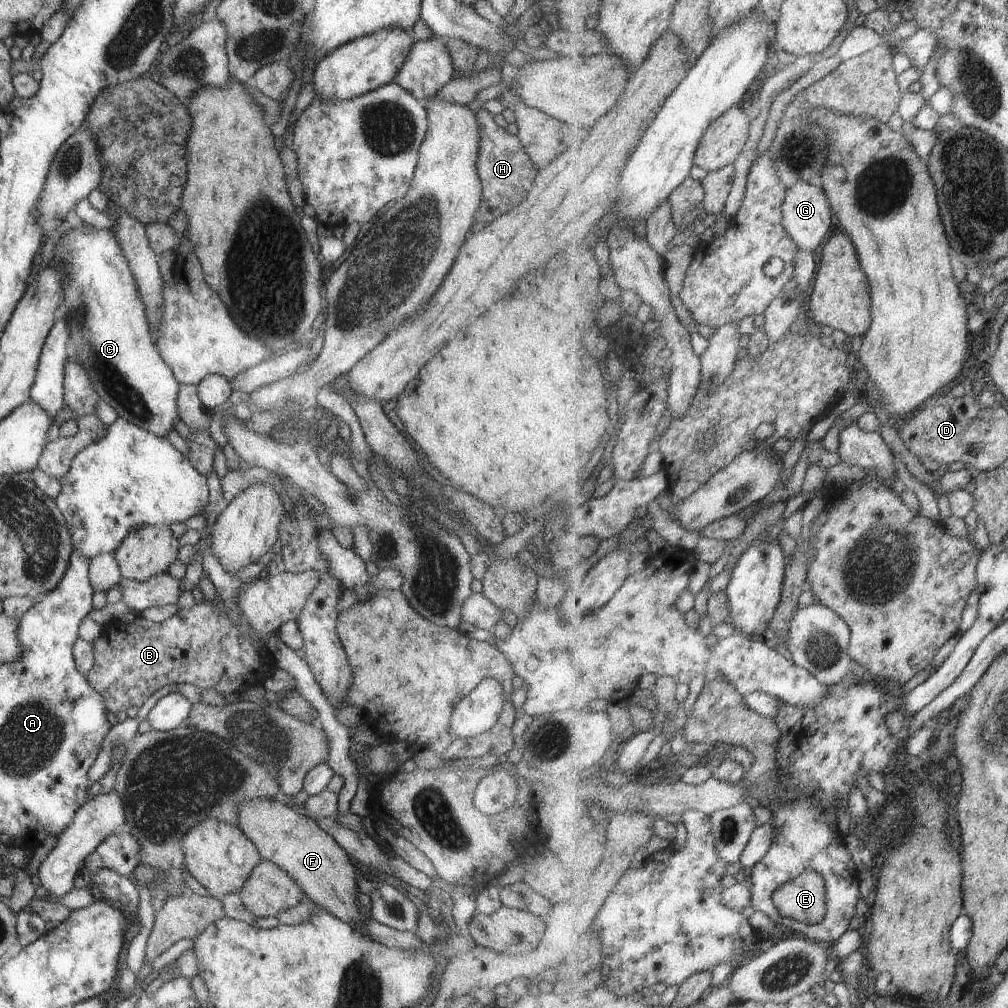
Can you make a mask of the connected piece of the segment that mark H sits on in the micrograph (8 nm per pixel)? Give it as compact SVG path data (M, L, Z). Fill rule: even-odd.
M480 108L475 112L479 125L480 141L476 156L476 171L481 181L481 200L474 214L474 227L493 222L504 212L510 211L526 197L531 188L537 169L532 165L527 153L516 135L497 126L493 115Z

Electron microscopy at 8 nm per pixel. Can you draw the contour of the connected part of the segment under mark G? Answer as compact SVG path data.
M807 181L797 182L788 190L782 213L784 214L784 227L801 249L815 252L831 236L835 214L829 206L829 197L818 185Z

